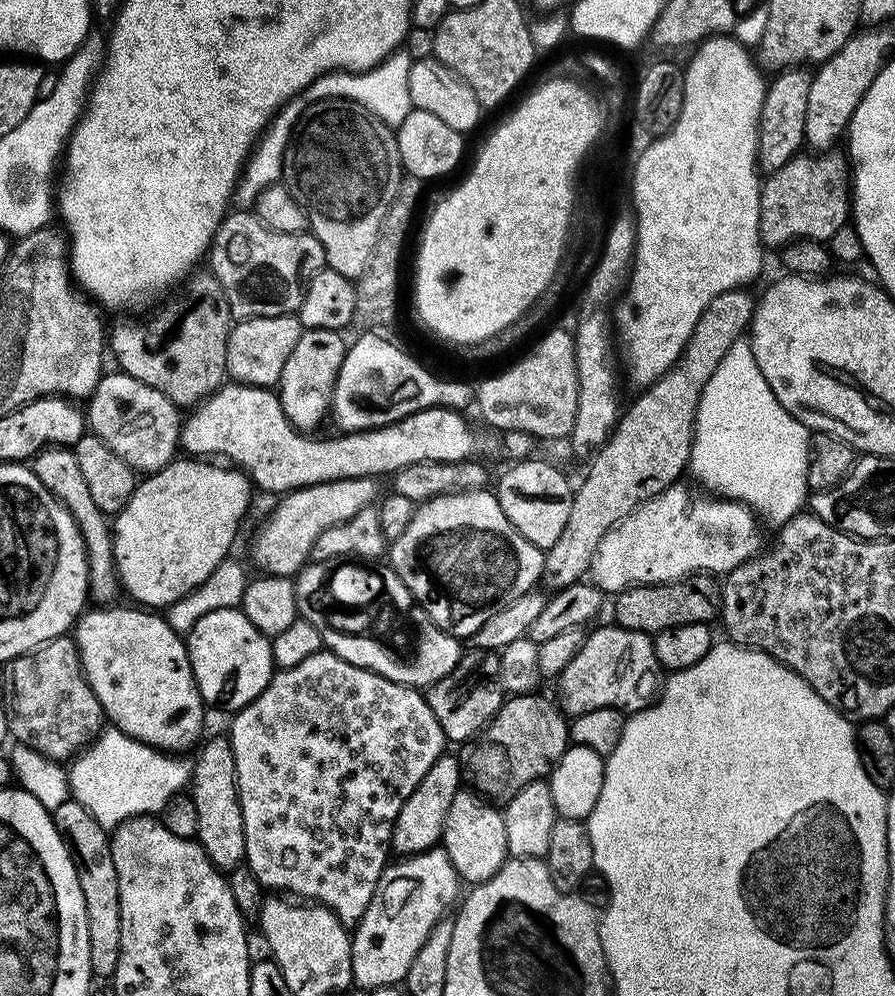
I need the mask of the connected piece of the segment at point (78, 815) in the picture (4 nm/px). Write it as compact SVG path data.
M69 798L52 813L52 821L64 845L72 853L76 864L78 886L82 886L82 898L86 902L86 926L90 942L90 966L93 977L110 978L118 970L118 954L122 954L122 906L118 890L118 870L114 870L112 842L109 829L102 827L82 806L82 802Z

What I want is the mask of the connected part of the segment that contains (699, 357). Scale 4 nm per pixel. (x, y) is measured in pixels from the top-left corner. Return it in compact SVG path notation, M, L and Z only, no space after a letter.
M742 287L726 290L726 294L718 294L718 298L714 298L714 302L710 302L710 306L702 310L682 354L670 371L647 385L641 391L644 393L629 408L627 405L623 409L608 439L591 457L593 460L588 468L588 477L581 482L580 488L578 484L575 489L572 520L566 526L562 538L558 538L558 542L554 542L554 546L547 549L541 576L541 583L545 587L547 585L552 588L550 590L559 590L577 583L581 579L580 575L584 576L589 571L589 564L598 550L598 544L608 529L615 527L620 520L630 515L644 500L659 494L681 479L680 471L683 473L688 467L692 431L696 425L696 411L702 398L702 390L706 390L706 382L710 382L714 370L718 370L718 362L726 358L726 350L730 350L730 346L734 346L734 342L749 331L752 316L756 313L757 297L751 296L748 291L747 287Z

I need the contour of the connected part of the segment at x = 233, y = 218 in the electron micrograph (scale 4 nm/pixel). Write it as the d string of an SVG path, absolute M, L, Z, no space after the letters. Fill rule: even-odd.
M229 211L212 237L210 271L213 276L234 280L234 268L228 268L228 258L232 260L232 264L238 264L238 260L304 260L306 262L304 271L308 274L325 267L324 251L318 238L314 238L307 231L286 234L270 230L251 211L240 211L244 212Z

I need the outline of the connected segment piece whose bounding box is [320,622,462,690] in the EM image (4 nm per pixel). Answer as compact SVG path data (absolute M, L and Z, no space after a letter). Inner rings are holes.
M428 622L428 630L426 630L426 638L424 638L426 646L424 650L420 650L420 656L416 658L416 662L412 664L412 668L402 666L394 660L388 658L388 654L384 654L376 644L372 642L364 642L364 640L350 640L338 634L322 634L320 636L321 645L327 651L332 652L338 658L342 658L346 662L350 662L359 668L365 668L371 672L376 672L379 676L390 678L390 682L398 682L399 684L409 685L417 690L427 689L429 686L436 684L444 676L449 676L456 665L459 664L462 655L461 641L447 632L444 632L438 625Z

